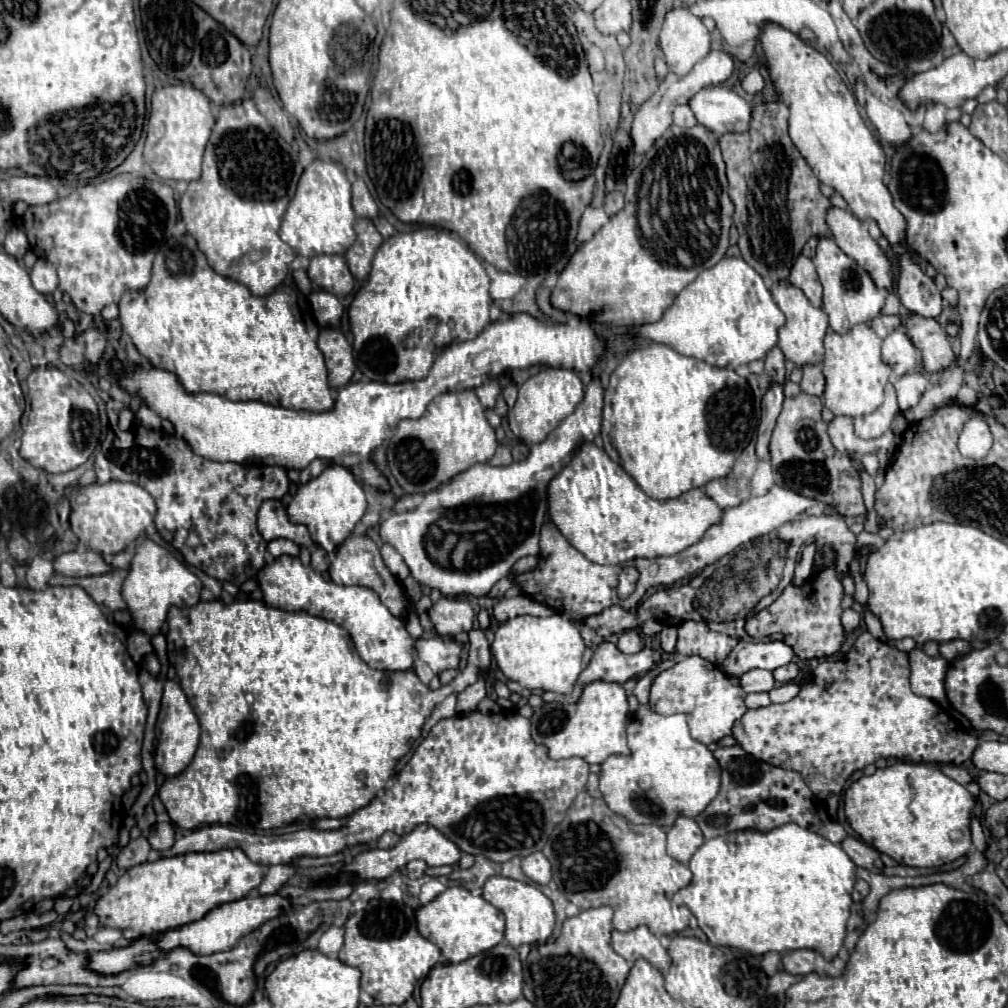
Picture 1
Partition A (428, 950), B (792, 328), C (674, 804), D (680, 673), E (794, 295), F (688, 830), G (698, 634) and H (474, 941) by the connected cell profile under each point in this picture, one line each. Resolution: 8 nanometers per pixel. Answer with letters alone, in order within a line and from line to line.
A
B E
C
D
F
G
H

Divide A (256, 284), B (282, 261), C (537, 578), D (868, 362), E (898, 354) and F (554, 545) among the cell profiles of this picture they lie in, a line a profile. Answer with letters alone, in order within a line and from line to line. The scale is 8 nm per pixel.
A B
C F
D
E

